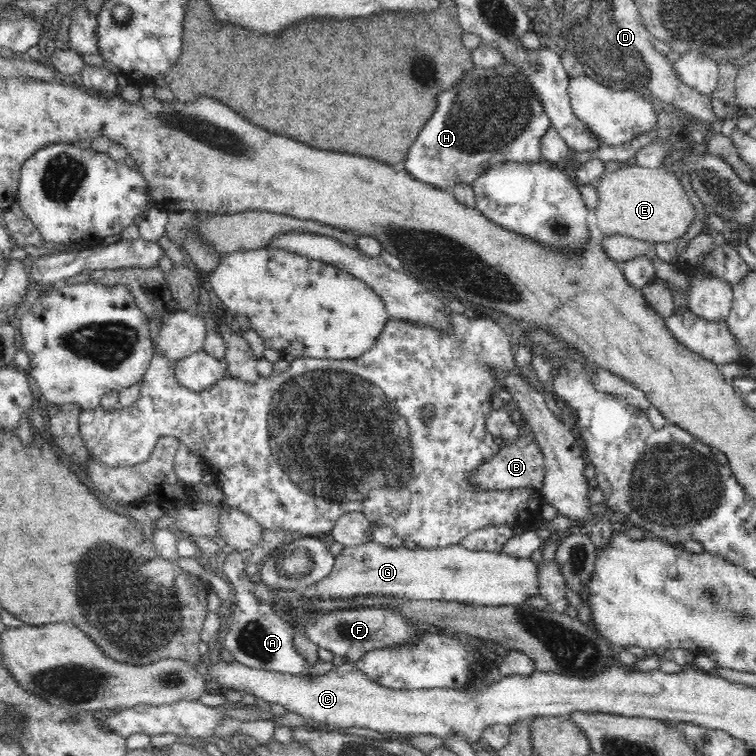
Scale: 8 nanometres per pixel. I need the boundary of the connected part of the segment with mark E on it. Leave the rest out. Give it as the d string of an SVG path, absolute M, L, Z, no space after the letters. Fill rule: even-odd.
M624 166L604 173L595 185L598 206L592 213L592 222L604 236L621 234L644 242L665 243L681 239L696 218L696 208L684 192L680 179L664 167Z

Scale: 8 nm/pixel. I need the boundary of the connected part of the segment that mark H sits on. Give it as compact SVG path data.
M502 62L496 68L473 67L458 84L440 96L438 108L412 144L404 168L412 178L438 189L452 190L458 184L473 185L474 180L494 164L508 161L532 164L541 162L540 141L550 127L549 116L533 93L529 80L515 64Z

